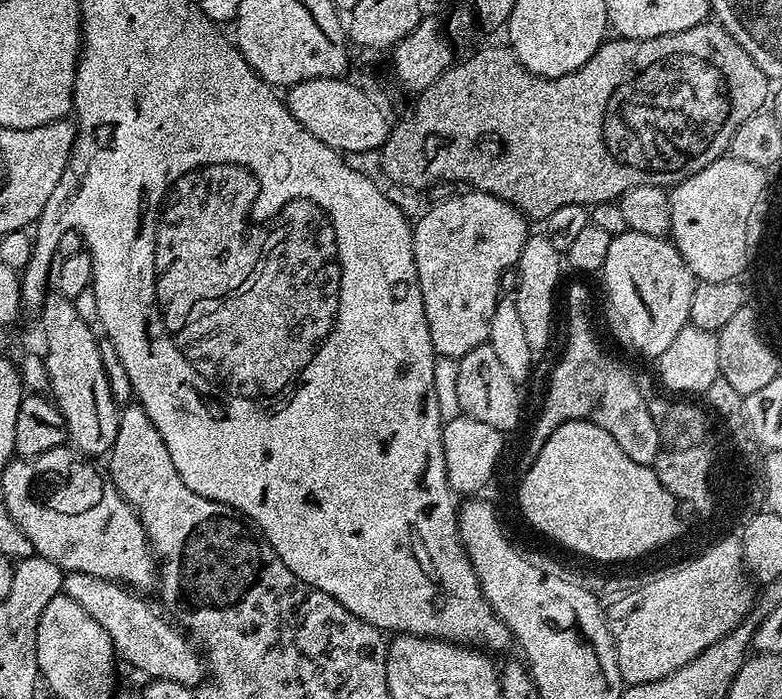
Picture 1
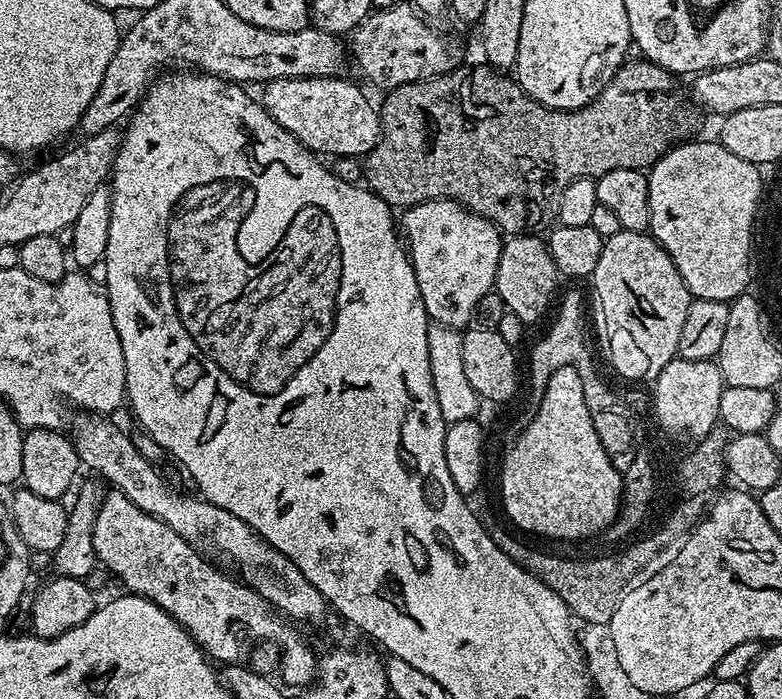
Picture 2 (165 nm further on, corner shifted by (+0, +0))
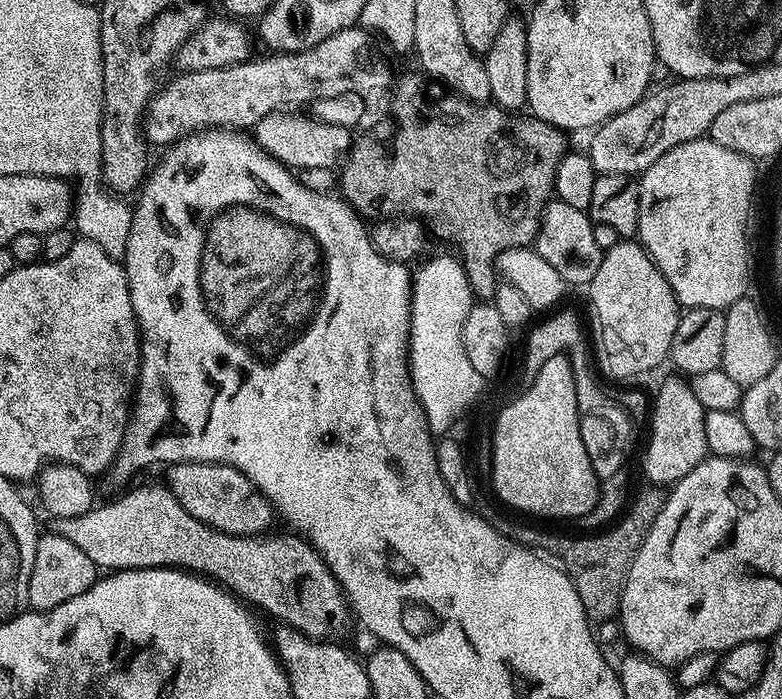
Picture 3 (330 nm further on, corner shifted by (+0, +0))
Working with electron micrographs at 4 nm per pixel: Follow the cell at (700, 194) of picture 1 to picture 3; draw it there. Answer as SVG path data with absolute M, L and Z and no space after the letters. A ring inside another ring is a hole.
M707 138L682 142L682 146L674 146L674 150L666 150L666 154L662 154L662 158L658 158L658 162L654 162L654 166L650 166L639 177L640 217L636 227L639 243L643 244L648 256L658 266L658 270L662 270L666 282L670 282L670 286L674 290L677 302L685 309L718 308L727 310L732 305L732 295L740 292L742 287L742 234L740 233L742 206L746 206L748 200L748 184L753 186L757 181L758 172L753 161L734 150L726 150L726 146L718 146L718 142Z

